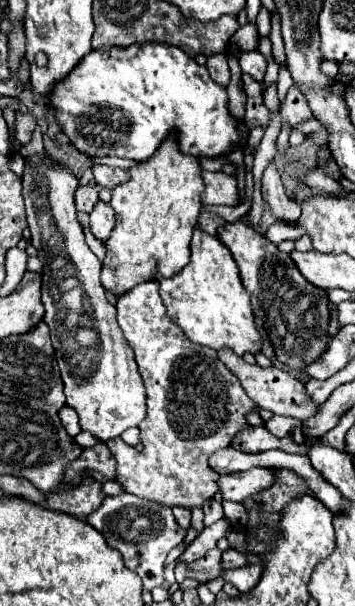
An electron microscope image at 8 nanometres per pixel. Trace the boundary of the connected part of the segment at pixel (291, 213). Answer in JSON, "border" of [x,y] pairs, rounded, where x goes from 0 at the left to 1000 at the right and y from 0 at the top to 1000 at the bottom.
{"border":[[[758,269],[758,276],[741,285],[735,302],[741,302],[741,309],[735,309],[741,328],[758,338],[769,358],[797,368],[837,368],[837,361],[848,355],[848,342],[808,325],[775,269]]]}

